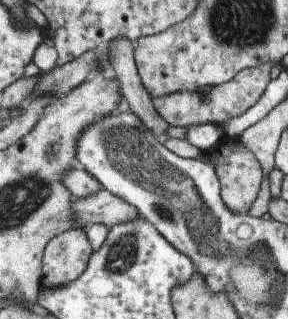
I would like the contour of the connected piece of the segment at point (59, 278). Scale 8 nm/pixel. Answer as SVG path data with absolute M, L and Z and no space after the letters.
M84 229L68 230L52 238L43 251L39 283L52 290L77 280L93 253Z

